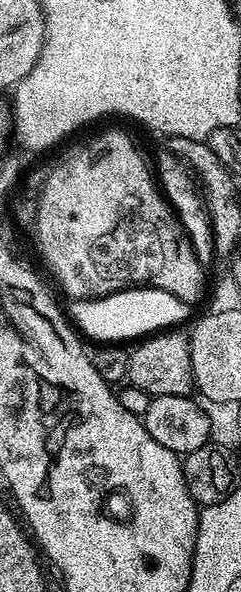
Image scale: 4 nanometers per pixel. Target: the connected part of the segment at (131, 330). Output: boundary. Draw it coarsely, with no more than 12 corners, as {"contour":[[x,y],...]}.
{"contour":[[158,287],[71,302],[68,315],[98,343],[169,330],[191,304]]}

